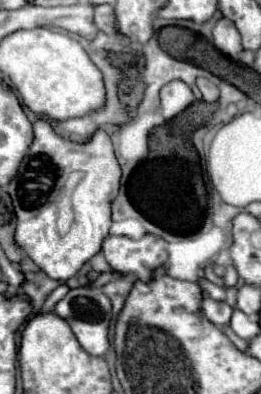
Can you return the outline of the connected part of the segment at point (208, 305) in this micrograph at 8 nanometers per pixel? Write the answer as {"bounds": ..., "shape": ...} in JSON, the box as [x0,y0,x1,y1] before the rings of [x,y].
{"bounds":[203,294,239,328],"shape":[[[205,294],[205,300],[203,300],[203,312],[205,312],[205,316],[207,316],[215,326],[221,326],[221,328],[227,326],[235,308],[239,308],[239,306],[235,304],[235,306],[231,308],[231,306],[225,304],[225,302],[213,302],[213,300]]]}

